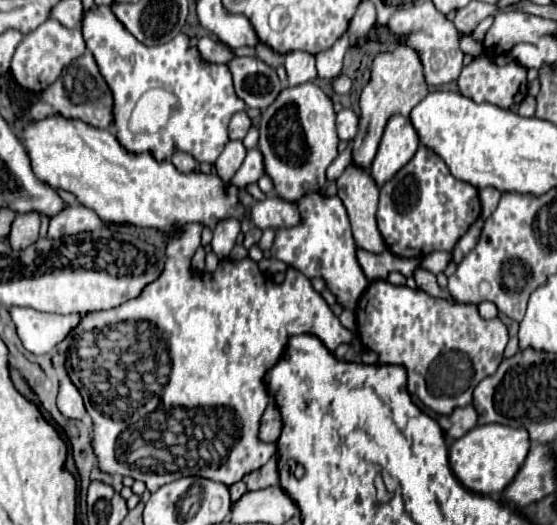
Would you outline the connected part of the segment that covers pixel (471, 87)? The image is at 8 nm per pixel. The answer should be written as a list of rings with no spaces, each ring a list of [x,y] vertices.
[[[487,56],[475,58],[459,76],[459,90],[475,102],[511,108],[527,94],[527,76],[521,64],[491,64]]]

